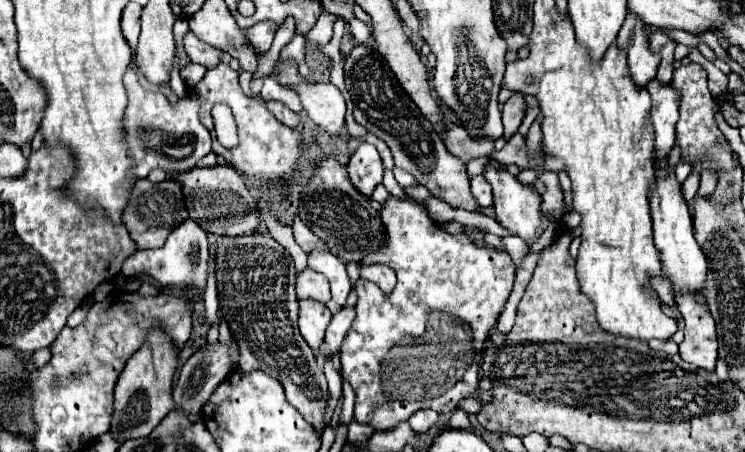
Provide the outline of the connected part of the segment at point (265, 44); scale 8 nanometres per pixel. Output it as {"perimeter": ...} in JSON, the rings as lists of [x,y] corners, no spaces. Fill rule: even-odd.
{"perimeter":[[[267,21],[267,23],[257,23],[253,25],[247,33],[245,33],[245,41],[251,45],[251,49],[257,53],[257,55],[265,55],[271,47],[271,41],[273,41],[273,35],[277,31],[277,25],[273,21]]]}

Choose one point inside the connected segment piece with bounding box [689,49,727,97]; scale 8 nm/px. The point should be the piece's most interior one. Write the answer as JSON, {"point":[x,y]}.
{"point":[717,79]}

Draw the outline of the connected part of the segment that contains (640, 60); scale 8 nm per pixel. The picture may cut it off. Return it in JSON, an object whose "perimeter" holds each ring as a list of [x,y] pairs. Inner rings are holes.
{"perimeter":[[[627,15],[625,21],[631,25],[631,31],[633,31],[629,45],[627,45],[627,53],[629,53],[627,61],[629,61],[631,77],[637,85],[647,85],[657,73],[661,55],[653,53],[649,49],[649,37],[645,33],[645,27],[647,27],[645,21],[637,19],[635,15]]]}

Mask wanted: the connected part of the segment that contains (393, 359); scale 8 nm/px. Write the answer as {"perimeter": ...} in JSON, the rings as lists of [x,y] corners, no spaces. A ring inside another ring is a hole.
{"perimeter":[[[389,197],[385,203],[383,203],[383,209],[379,211],[381,215],[381,221],[385,223],[385,235],[387,235],[387,241],[385,241],[385,247],[381,247],[381,251],[375,251],[373,255],[367,255],[363,265],[373,265],[373,263],[381,263],[381,265],[389,265],[393,267],[395,273],[397,273],[397,287],[393,289],[393,293],[383,293],[377,285],[369,283],[369,281],[363,281],[359,279],[355,289],[357,289],[357,295],[359,295],[359,301],[357,301],[357,317],[341,345],[341,367],[343,367],[343,373],[347,377],[347,381],[351,383],[351,387],[355,389],[355,395],[357,395],[357,401],[355,401],[355,419],[359,423],[365,423],[365,425],[371,425],[373,429],[377,431],[385,431],[385,429],[391,429],[395,427],[397,423],[403,423],[407,421],[415,411],[423,409],[423,407],[457,407],[461,399],[477,399],[481,403],[489,403],[489,399],[493,399],[493,393],[491,391],[483,391],[479,393],[479,363],[481,363],[481,353],[485,349],[485,341],[489,337],[489,331],[491,327],[497,323],[499,319],[499,313],[503,311],[505,303],[507,303],[507,297],[511,293],[511,287],[513,287],[513,277],[515,277],[515,265],[511,261],[511,257],[499,249],[491,249],[491,247],[477,247],[465,233],[457,233],[457,235],[449,235],[439,223],[435,223],[431,217],[429,217],[429,211],[423,203],[415,201],[415,199],[399,199],[399,197]],[[431,315],[445,315],[445,323],[443,321],[431,321],[429,325],[429,319]]]}

